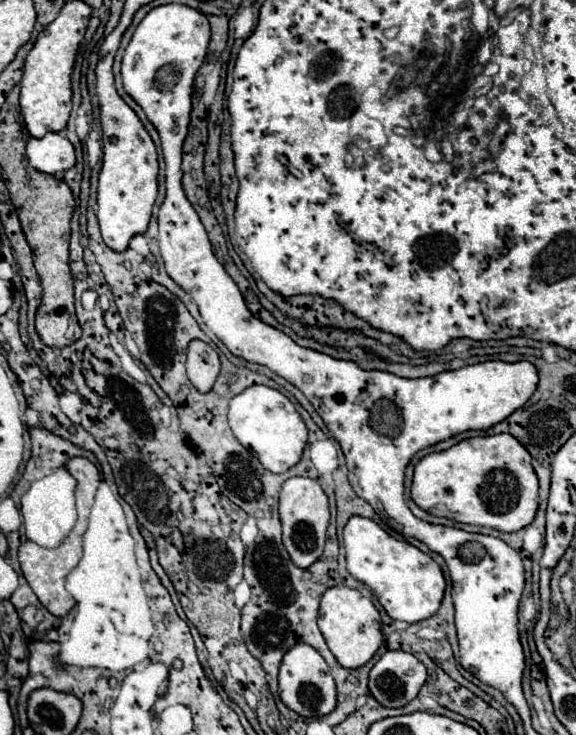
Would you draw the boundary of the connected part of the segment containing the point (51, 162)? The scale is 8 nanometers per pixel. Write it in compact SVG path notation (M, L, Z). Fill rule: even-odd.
M47 133L41 139L29 139L27 161L41 173L59 175L75 165L75 150L63 133Z

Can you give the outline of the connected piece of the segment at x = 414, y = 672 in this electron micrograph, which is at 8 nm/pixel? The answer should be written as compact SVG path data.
M387 651L369 673L369 693L383 707L405 707L427 679L425 665L407 651Z

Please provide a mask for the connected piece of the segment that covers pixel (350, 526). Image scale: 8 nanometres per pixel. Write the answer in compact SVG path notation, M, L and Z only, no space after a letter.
M351 517L351 521L347 521L343 545L347 551L347 571L377 595L391 619L417 623L437 613L445 591L445 579L441 567L427 553L407 541L391 537L375 521L365 517Z

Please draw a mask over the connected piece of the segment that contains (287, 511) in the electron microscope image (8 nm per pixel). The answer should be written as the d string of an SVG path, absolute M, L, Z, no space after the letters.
M307 477L287 479L279 493L279 517L283 525L283 545L291 561L301 569L311 567L323 553L325 531L329 523L329 503L321 485Z

